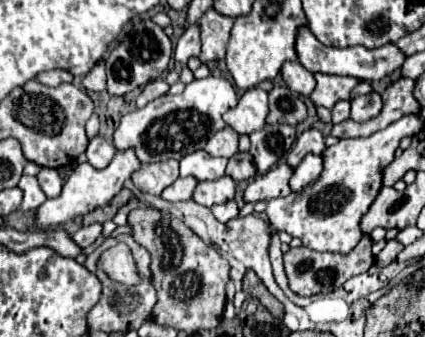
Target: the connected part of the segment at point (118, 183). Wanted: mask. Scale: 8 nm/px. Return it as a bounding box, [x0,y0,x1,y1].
[35,150,141,228]

